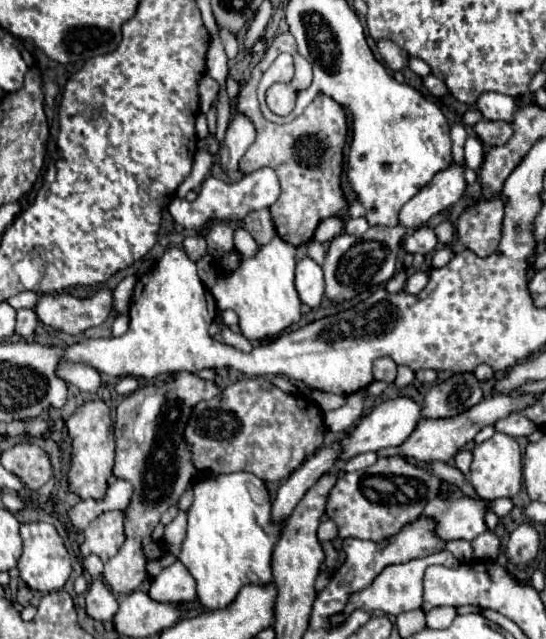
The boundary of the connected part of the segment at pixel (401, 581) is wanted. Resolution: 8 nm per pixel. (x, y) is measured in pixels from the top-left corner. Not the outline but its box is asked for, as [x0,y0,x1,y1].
[332,551,458,623]

